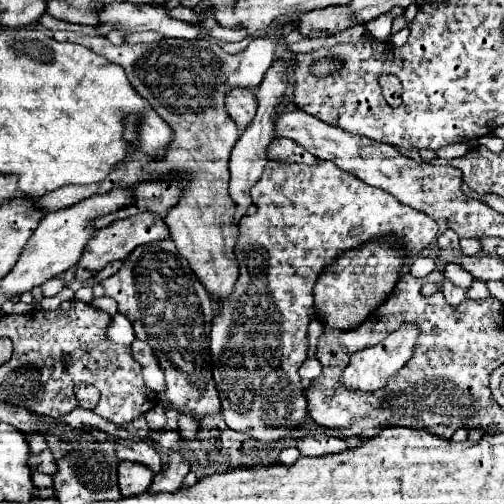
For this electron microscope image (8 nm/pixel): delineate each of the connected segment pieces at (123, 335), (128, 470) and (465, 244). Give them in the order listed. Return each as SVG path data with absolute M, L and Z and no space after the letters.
M116 313L112 317L112 323L108 327L108 339L118 345L132 345L132 341L136 339L132 323L122 313Z
M122 461L118 465L118 485L120 485L120 493L124 497L148 491L152 477L154 477L154 473L146 465L132 463L132 461Z
M460 239L460 249L464 255L478 255L480 253L480 239Z

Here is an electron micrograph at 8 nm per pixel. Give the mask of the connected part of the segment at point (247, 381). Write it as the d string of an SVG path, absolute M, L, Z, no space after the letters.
M268 161L250 195L258 211L240 219L240 233L234 247L240 277L230 297L220 303L214 315L210 355L226 425L264 445L272 445L306 417L306 397L298 367L308 357L308 321L316 315L312 287L318 275L344 251L376 237L396 237L412 261L436 239L438 223L426 213L402 205L388 191L370 187L354 175L344 173L332 161L320 161L312 167Z

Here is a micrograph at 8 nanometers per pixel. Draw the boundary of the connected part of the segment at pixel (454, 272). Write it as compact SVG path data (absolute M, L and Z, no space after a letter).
M448 263L448 265L444 267L444 277L446 277L448 281L452 281L454 285L462 287L462 289L468 289L470 283L472 283L472 275L470 275L468 271L464 271L460 265L454 265L454 263Z

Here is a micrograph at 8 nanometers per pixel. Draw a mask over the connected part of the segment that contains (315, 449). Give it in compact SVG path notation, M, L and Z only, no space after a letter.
M314 435L314 437L304 437L298 439L298 451L302 455L318 457L318 455L328 455L328 453L342 453L346 449L346 441L330 435Z

